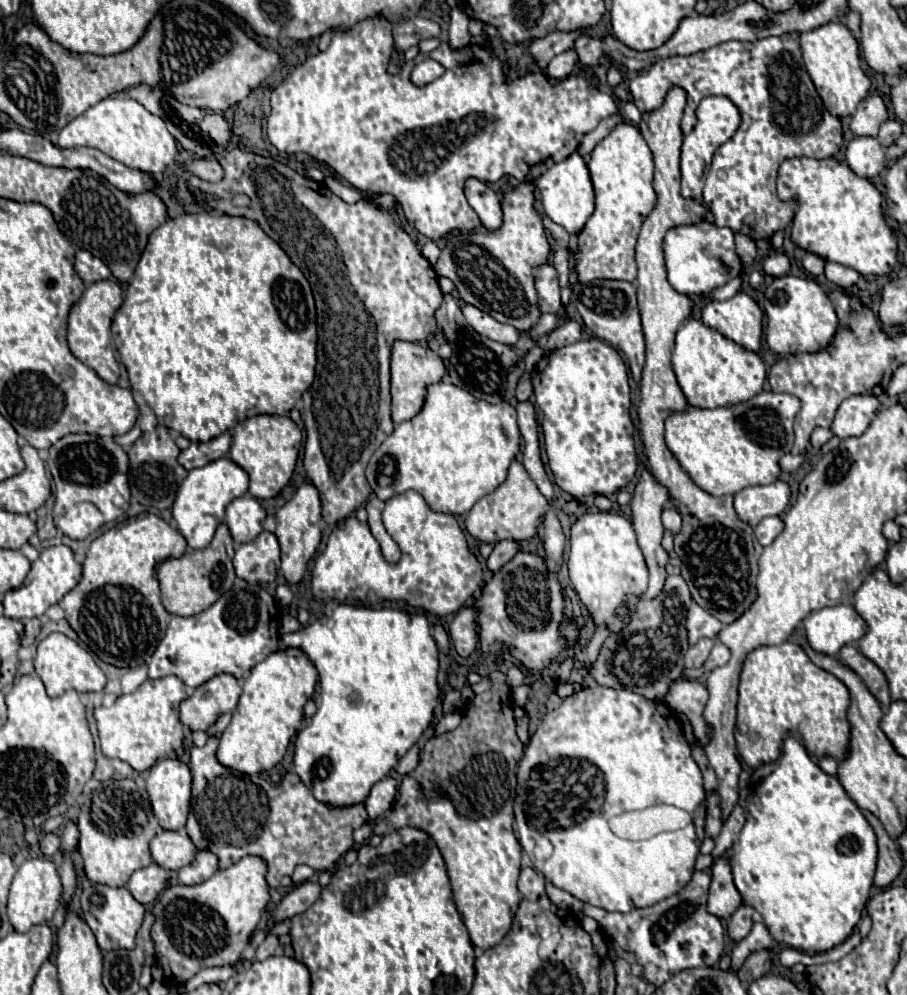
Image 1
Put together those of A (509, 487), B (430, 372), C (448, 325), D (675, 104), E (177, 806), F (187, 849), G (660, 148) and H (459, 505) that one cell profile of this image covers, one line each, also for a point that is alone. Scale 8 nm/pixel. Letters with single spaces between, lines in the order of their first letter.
A
B
C
D G
E
F
H

